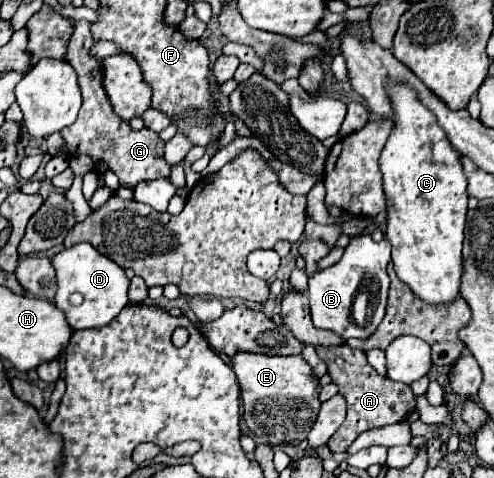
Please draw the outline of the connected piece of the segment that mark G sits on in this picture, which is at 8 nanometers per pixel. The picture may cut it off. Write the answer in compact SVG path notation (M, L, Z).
M73 21L73 25L75 25L75 33L73 33L73 39L69 41L67 61L71 63L71 67L75 69L79 77L79 87L83 91L83 105L79 109L77 121L61 131L67 143L69 155L89 153L95 163L107 161L109 169L121 179L125 187L131 187L131 189L141 181L169 177L171 165L163 159L165 143L159 139L159 135L149 129L133 131L127 121L117 119L117 115L113 115L113 109L109 109L107 95L101 87L101 65L99 65L101 61L89 55L89 47L93 47L93 35L89 31L89 21Z

